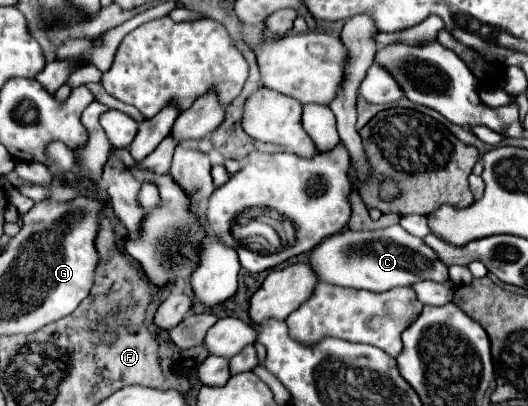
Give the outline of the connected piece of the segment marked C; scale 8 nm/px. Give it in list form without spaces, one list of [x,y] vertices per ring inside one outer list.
[[[399,224],[383,230],[353,232],[343,230],[325,238],[309,256],[311,266],[319,274],[321,282],[363,288],[371,292],[385,292],[397,286],[413,286],[421,280],[447,282],[447,266],[435,256],[435,252],[417,236],[405,232]]]

